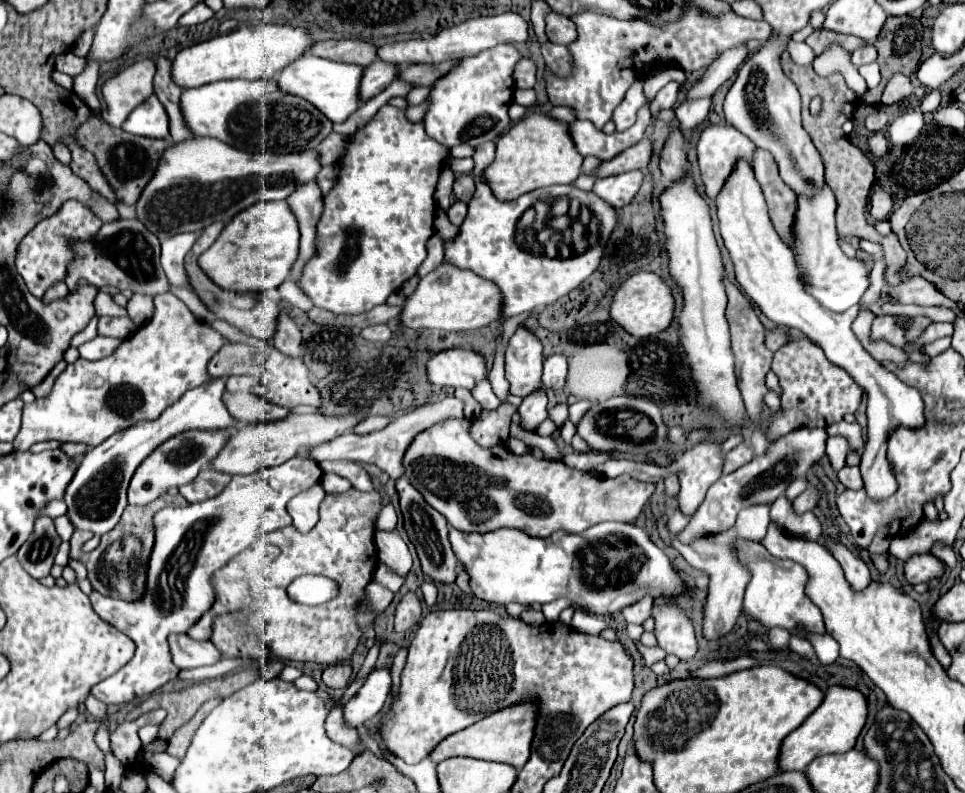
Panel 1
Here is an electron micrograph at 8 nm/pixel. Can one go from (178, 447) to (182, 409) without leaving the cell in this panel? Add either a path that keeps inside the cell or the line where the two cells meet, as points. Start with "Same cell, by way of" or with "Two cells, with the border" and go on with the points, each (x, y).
Two cells, with the border (133, 477), (136, 469), (139, 469), (139, 466), (160, 445), (163, 445), (164, 441), (180, 436), (180, 433), (188, 431), (230, 431)

